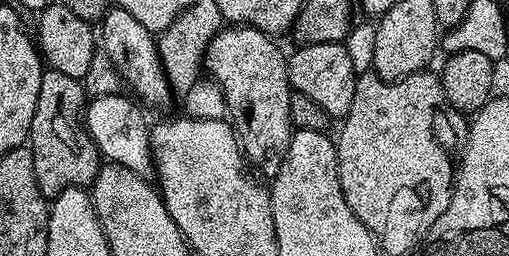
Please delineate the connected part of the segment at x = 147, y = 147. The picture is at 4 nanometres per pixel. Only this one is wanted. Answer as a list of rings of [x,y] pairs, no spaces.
[[[120,93],[91,99],[84,110],[84,126],[97,145],[100,154],[108,162],[120,164],[123,168],[145,177],[154,168],[150,126],[139,109],[140,104],[125,96],[126,94]]]

